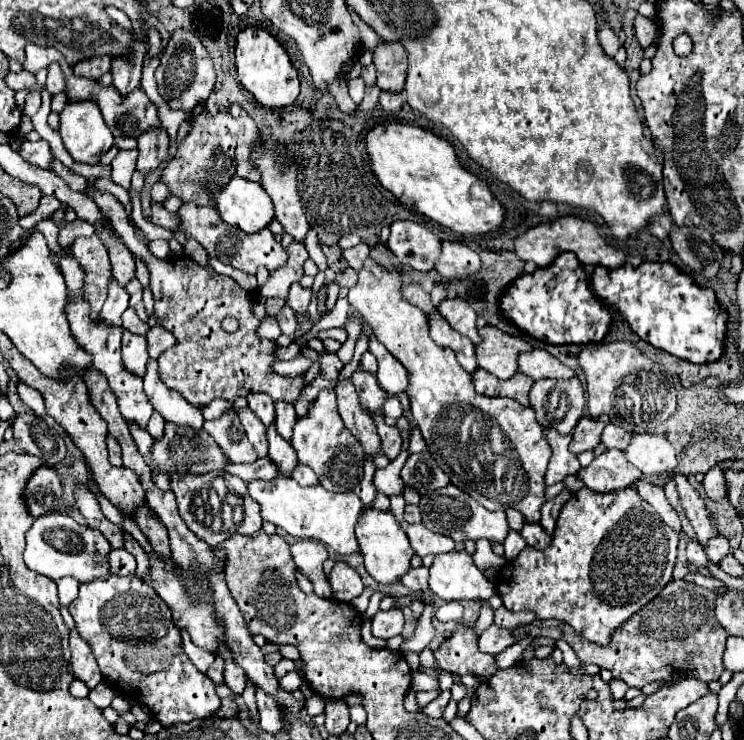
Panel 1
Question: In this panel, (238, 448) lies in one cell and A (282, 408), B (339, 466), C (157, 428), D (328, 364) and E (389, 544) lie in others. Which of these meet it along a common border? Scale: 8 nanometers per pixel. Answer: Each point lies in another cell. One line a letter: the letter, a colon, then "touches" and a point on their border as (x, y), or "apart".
A: apart
B: apart
C: apart
D: apart
E: apart

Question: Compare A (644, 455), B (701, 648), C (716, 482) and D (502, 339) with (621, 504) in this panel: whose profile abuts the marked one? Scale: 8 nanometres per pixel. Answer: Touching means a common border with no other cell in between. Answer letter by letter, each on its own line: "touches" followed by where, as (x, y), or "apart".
A: apart
B: touches (619, 625)
C: apart
D: apart

